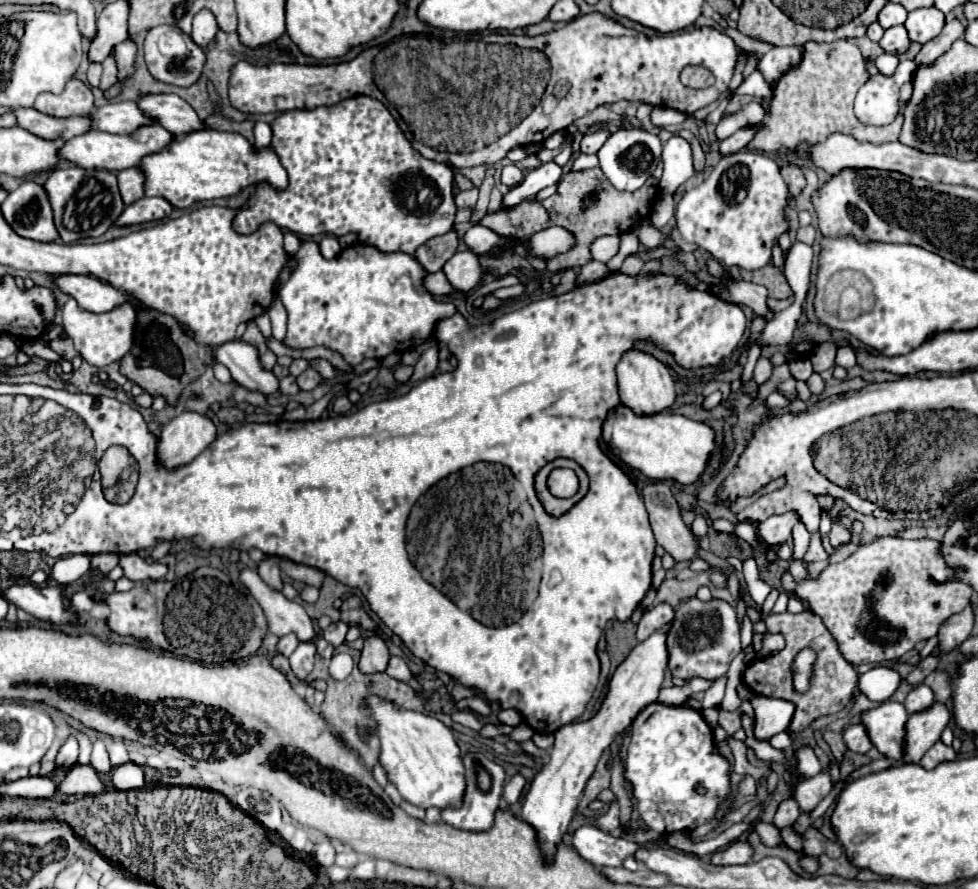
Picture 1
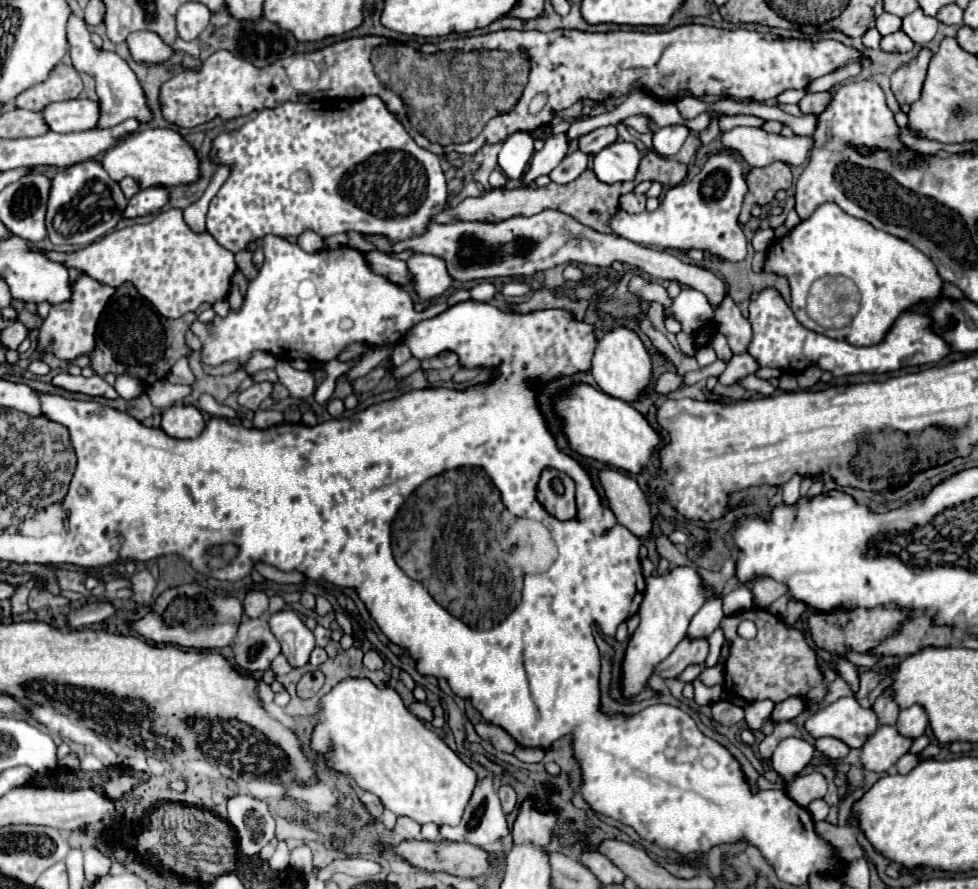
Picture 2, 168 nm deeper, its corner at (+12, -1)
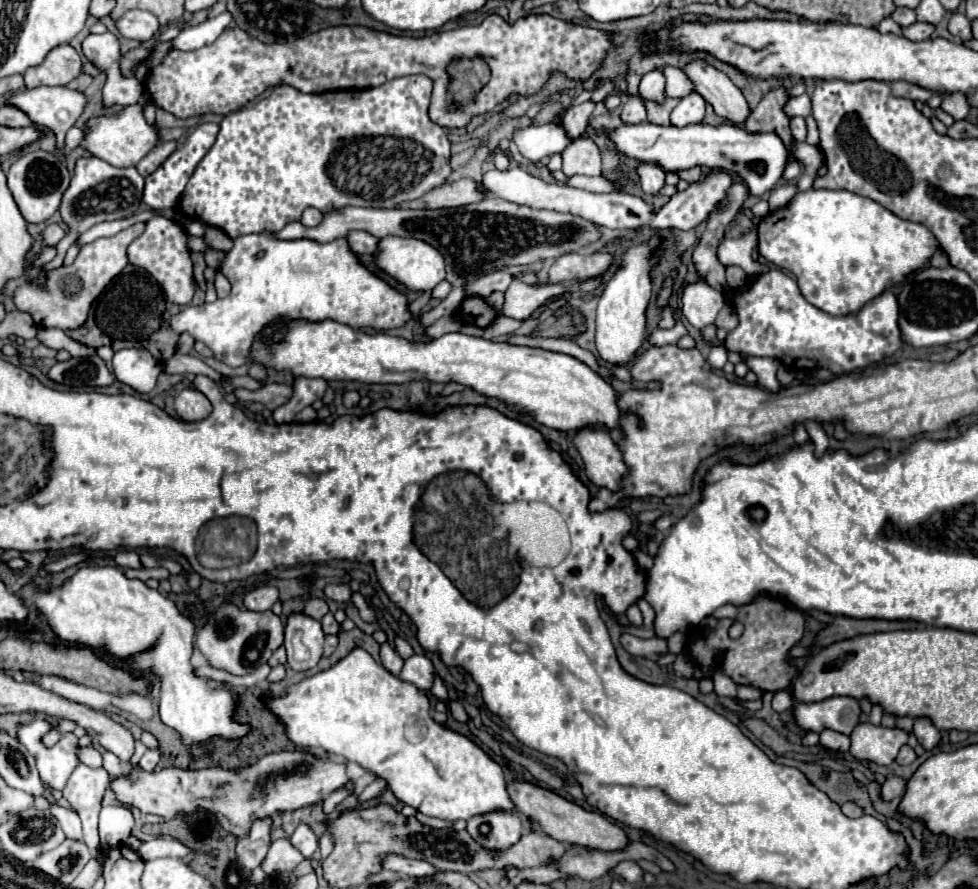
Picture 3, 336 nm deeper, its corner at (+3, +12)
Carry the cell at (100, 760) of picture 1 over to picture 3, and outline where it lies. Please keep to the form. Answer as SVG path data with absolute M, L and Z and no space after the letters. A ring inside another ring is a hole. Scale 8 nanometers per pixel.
M104 752L102 758L104 758L104 768L108 770L110 776L120 776L124 772L124 764L122 764L122 760L116 754Z

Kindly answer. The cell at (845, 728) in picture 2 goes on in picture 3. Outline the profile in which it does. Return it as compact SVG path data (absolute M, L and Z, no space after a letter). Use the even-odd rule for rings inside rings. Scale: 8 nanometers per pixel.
M832 696L822 702L802 704L794 702L794 716L800 728L822 732L824 728L850 736L860 724L860 704L852 696Z

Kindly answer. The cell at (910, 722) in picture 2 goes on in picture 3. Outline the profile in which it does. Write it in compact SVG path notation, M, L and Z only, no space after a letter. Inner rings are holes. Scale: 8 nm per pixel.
M918 716L918 718L914 718L914 730L912 730L912 732L916 734L918 742L920 742L926 750L934 748L934 746L938 744L938 740L940 740L940 732L938 732L938 728L936 728L936 726L932 724L932 720L926 718L926 716Z

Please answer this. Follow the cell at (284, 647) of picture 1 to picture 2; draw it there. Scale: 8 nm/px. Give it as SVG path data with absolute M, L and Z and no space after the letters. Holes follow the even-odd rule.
M267 613L239 625L237 637L233 641L233 661L241 673L251 675L265 671L279 653L281 647L269 629Z

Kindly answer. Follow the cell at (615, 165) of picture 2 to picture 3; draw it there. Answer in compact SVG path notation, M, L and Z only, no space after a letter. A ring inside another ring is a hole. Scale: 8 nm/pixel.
M638 162L636 166L636 172L640 176L640 184L642 184L642 190L646 194L658 194L658 190L664 186L664 170L660 170L660 166L656 168L654 164L648 164L648 162Z

